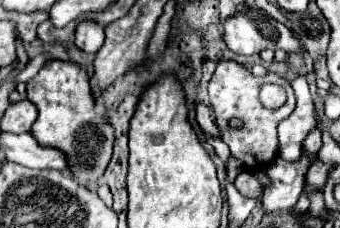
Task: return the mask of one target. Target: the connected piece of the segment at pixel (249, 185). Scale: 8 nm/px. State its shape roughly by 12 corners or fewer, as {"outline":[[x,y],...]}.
{"outline":[[246,171],[234,185],[244,197],[258,199],[262,185]]}

